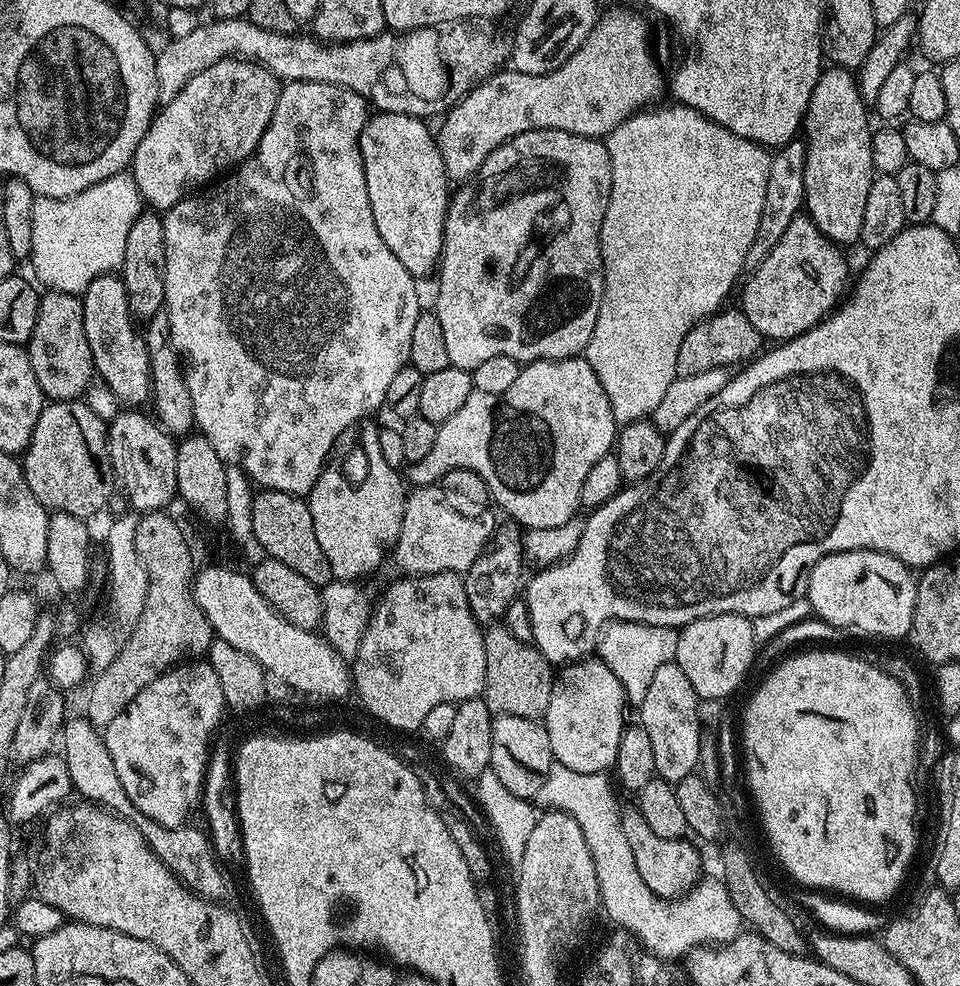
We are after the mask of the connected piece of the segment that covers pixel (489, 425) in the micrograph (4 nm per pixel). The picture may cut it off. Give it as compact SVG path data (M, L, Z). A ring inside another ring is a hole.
M583 358L534 360L525 363L521 367L518 379L506 389L506 394L499 396L498 394L482 394L475 390L472 391L466 398L466 402L462 402L462 406L459 407L458 411L455 414L450 414L450 418L446 418L446 422L442 422L437 427L434 446L430 449L430 454L426 454L426 458L422 458L422 462L414 462L407 465L406 480L409 485L417 488L426 488L435 485L450 470L469 468L486 481L489 497L494 501L495 507L497 504L505 512L505 517L511 518L524 530L529 528L546 530L546 526L563 526L563 524L570 522L577 515L576 508L579 509L581 507L582 482L586 480L586 474L590 474L591 468L594 467L594 462L598 462L598 458L609 455L613 451L617 435L618 425L614 414L610 410L610 398L606 398L606 390L602 390L602 382L598 382L598 374L594 374L594 370L588 360Z

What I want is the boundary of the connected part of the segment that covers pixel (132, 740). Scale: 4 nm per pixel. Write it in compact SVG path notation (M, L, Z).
M196 658L191 662L181 662L168 669L162 675L154 678L152 682L137 697L133 698L128 706L122 710L120 714L108 727L103 729L102 735L106 742L106 750L110 750L110 758L114 758L114 770L118 770L118 778L122 781L122 790L126 790L126 794L130 798L130 802L134 802L134 806L142 814L146 814L146 818L150 818L154 822L158 822L162 826L170 826L171 828L179 828L185 823L184 820L192 812L192 807L197 807L198 801L201 799L204 790L204 777L207 770L210 741L213 739L216 727L220 724L220 715L226 712L224 695L222 694L222 682L218 682L218 674L214 674L212 667L203 659Z

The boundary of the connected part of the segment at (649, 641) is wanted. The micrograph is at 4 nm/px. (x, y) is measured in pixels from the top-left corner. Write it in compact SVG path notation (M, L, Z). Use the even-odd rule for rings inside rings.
M613 620L604 625L594 652L603 664L610 666L614 678L622 682L627 703L638 706L642 698L646 698L646 690L650 687L650 681L654 679L654 673L660 667L675 661L679 637L680 633L675 628Z

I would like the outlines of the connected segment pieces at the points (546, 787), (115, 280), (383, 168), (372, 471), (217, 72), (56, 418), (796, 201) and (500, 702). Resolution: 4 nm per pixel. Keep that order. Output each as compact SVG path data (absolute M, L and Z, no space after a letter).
M556 764L542 782L538 800L545 805L545 809L556 809L574 818L585 835L586 845L594 860L594 870L597 871L598 890L600 891L599 907L605 912L620 929L629 937L637 936L645 944L647 951L657 959L665 962L679 961L688 955L688 942L694 939L692 933L692 908L684 898L665 898L656 896L646 882L642 882L642 874L634 866L634 853L630 845L626 843L626 834L622 834L622 822L620 821L621 805L616 805L616 796L612 793L613 781L602 772L594 774L582 774L578 770L570 770L566 766Z
M116 274L94 278L82 294L82 299L82 322L86 322L86 342L90 342L95 375L104 379L105 386L124 403L121 405L149 403L152 395L152 357L130 310L123 280Z
M377 111L369 115L360 135L360 153L364 159L366 194L370 194L370 214L374 214L374 226L382 234L382 242L390 246L394 258L406 266L411 276L423 278L437 271L440 255L444 253L444 217L450 203L450 181L442 162L440 147L436 145L433 129L428 129L418 116Z
M375 427L366 429L360 436L359 447L368 460L368 473L359 482L353 483L325 470L306 497L318 546L322 546L322 554L326 554L326 562L330 562L330 570L337 580L356 582L364 578L360 576L370 575L386 560L400 533L406 484L401 473L382 458L379 437Z
M243 58L220 60L214 66L194 74L179 94L152 117L152 125L134 150L130 171L140 191L141 201L152 210L173 208L187 196L211 185L215 176L223 177L229 170L243 164L258 146L266 126L270 126L281 87L281 81L270 74L270 70Z
M83 399L45 403L38 418L38 426L34 426L34 434L22 453L22 467L26 486L30 486L34 498L38 498L44 508L69 512L79 520L87 521L88 516L107 506L108 499L112 496L112 484L114 488L114 477L112 460L108 456L108 424L90 405L84 403Z
M803 139L791 140L771 153L770 178L766 178L766 202L762 202L762 218L758 218L758 234L746 254L745 269L755 270L782 242L782 234L790 227L790 222L801 215L804 208L804 191L806 190L806 143Z
M496 622L484 628L484 645L486 646L486 678L482 699L496 716L513 716L540 720L546 706L550 706L554 665L546 659L535 644L518 642L514 634Z

